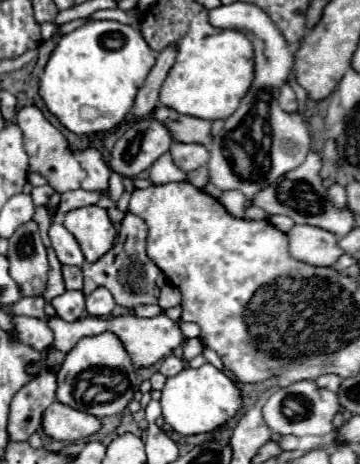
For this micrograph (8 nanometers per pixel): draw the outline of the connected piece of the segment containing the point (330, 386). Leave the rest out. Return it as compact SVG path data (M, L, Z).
M323 374L323 376L319 376L315 382L317 382L319 388L327 388L327 390L331 390L331 392L337 392L339 386L341 386L341 378L339 378L337 374Z

